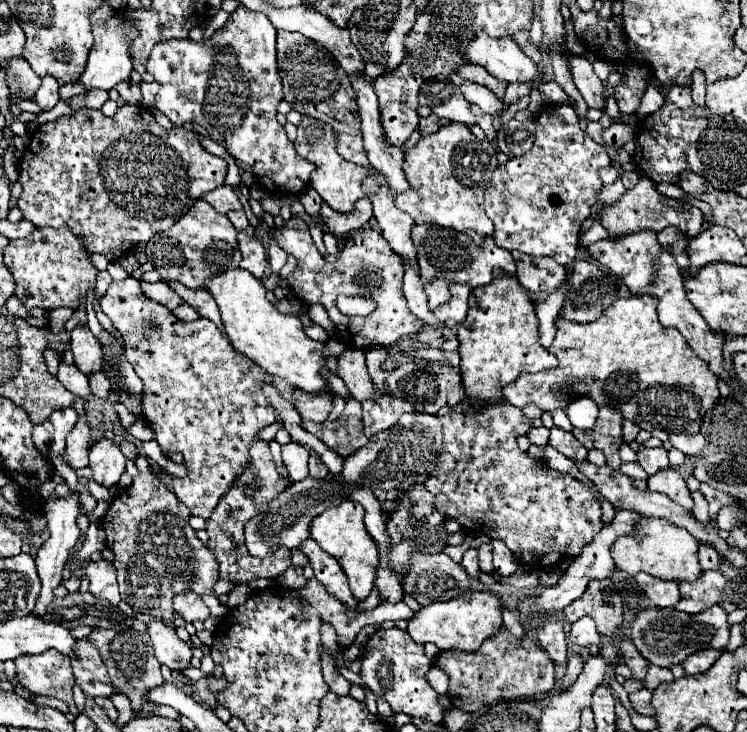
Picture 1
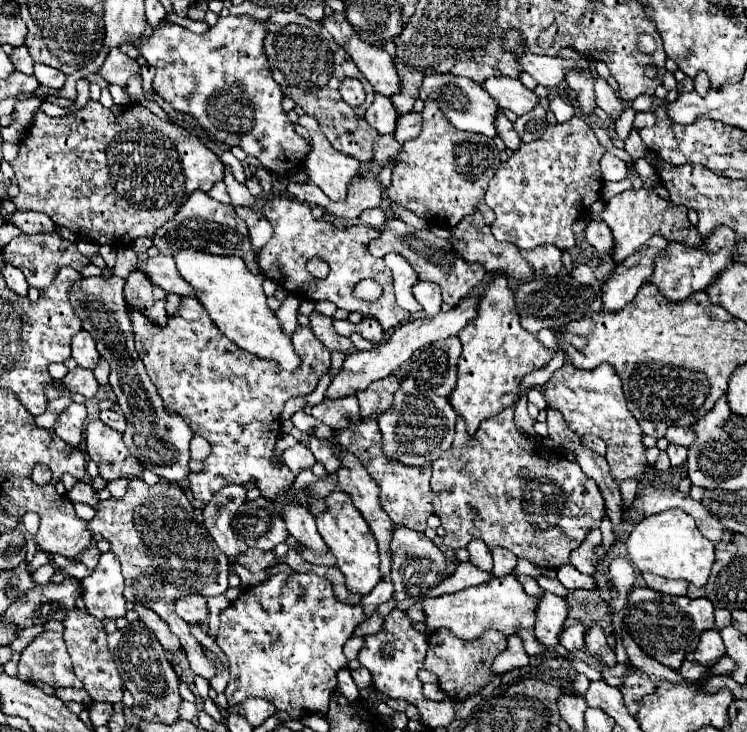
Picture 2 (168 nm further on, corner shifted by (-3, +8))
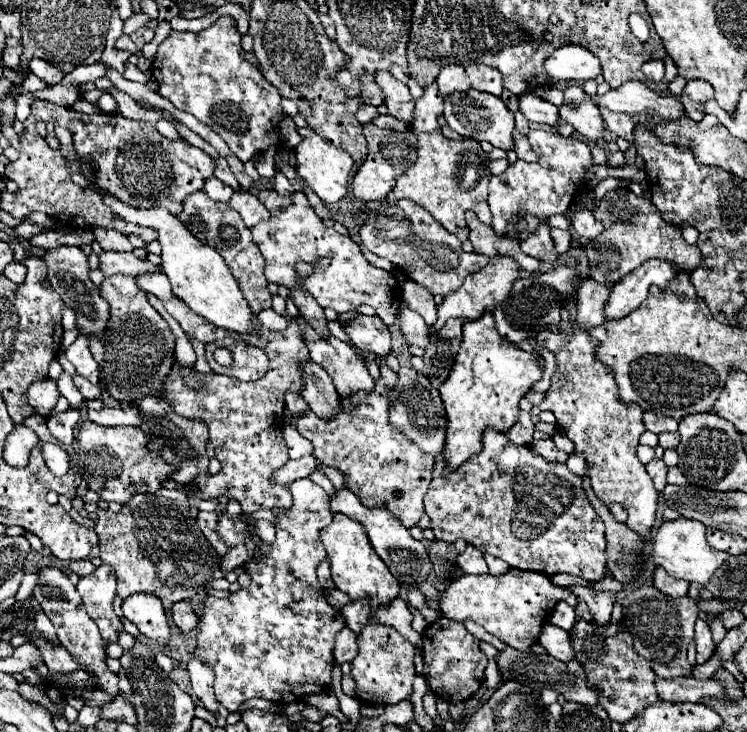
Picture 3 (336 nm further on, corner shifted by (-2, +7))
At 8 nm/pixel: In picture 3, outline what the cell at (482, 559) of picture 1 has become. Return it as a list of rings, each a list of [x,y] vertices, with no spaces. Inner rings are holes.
[[[468,545],[466,551],[458,555],[456,565],[458,565],[464,573],[478,573],[478,575],[480,575],[480,573],[488,573],[488,567],[486,567],[486,561],[484,561],[482,553],[480,553],[476,547],[472,547],[472,545]]]

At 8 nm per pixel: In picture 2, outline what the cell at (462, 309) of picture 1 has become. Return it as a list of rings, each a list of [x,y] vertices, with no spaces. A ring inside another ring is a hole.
[[[397,218],[387,220],[387,224],[381,228],[381,238],[377,242],[373,242],[373,246],[369,248],[369,252],[379,258],[383,258],[383,254],[387,250],[395,250],[395,252],[403,254],[411,262],[411,266],[415,268],[415,272],[419,274],[421,280],[437,282],[443,290],[443,302],[449,306],[457,306],[459,300],[469,296],[473,292],[473,288],[477,288],[485,276],[485,270],[481,270],[481,266],[469,264],[459,254],[453,254],[449,250],[447,240],[437,238],[429,230],[423,230],[421,234],[413,234],[413,230],[409,230],[403,222],[397,222]]]

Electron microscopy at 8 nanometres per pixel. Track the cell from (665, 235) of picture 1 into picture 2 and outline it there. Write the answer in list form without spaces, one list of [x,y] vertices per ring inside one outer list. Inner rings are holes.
[[[655,234],[651,240],[645,242],[645,246],[641,246],[641,250],[623,260],[603,286],[603,310],[615,312],[631,302],[637,296],[639,288],[651,278],[655,258],[661,256],[667,246],[669,242],[663,236]]]

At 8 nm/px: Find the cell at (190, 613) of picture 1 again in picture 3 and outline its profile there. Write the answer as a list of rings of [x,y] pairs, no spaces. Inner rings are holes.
[[[188,601],[174,603],[170,613],[172,613],[174,627],[178,627],[182,633],[190,633],[192,629],[196,629],[196,613]]]

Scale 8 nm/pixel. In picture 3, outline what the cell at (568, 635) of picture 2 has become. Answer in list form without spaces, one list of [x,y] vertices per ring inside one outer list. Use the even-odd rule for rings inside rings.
[[[546,623],[542,627],[538,643],[548,651],[548,655],[552,655],[558,661],[568,663],[572,659],[572,643],[568,639],[568,631],[564,631],[552,623]]]

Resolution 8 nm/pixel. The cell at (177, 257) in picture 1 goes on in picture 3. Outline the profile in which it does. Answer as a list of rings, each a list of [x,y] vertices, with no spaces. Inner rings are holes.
[[[196,191],[184,201],[184,209],[178,215],[178,219],[182,223],[186,223],[192,231],[192,235],[196,235],[204,245],[214,247],[224,257],[234,279],[238,279],[242,295],[248,301],[254,315],[272,307],[272,295],[268,291],[268,281],[264,277],[264,257],[260,255],[256,243],[252,241],[252,233],[240,219],[238,211],[234,211],[228,203],[216,203],[216,201],[208,199],[208,195],[204,191]]]

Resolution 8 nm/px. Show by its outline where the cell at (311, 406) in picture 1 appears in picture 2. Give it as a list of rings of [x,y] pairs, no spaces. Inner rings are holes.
[[[469,296],[465,300],[461,300],[455,308],[451,308],[449,312],[439,312],[433,318],[415,318],[411,322],[407,322],[405,326],[399,326],[383,344],[379,344],[375,350],[371,352],[359,352],[359,354],[351,354],[349,358],[345,358],[343,368],[331,378],[331,384],[325,392],[325,398],[337,400],[337,398],[345,398],[351,394],[357,394],[359,390],[365,390],[369,386],[369,382],[375,382],[379,378],[391,376],[395,370],[399,370],[411,356],[415,350],[423,348],[425,344],[449,338],[449,336],[457,336],[463,326],[475,316],[475,308],[477,308],[479,296]]]

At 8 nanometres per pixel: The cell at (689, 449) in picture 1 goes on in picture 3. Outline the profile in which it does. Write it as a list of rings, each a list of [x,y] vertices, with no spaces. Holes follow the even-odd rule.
[[[664,431],[664,433],[660,433],[658,435],[658,445],[662,447],[662,449],[674,449],[674,445],[680,441],[680,435],[678,435],[678,431]]]

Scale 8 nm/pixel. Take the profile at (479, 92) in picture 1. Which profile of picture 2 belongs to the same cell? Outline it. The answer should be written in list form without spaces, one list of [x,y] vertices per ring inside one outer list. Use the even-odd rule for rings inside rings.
[[[497,76],[497,78],[487,78],[481,82],[481,88],[497,102],[501,110],[511,110],[517,116],[533,110],[537,106],[539,98],[527,90],[519,80]]]

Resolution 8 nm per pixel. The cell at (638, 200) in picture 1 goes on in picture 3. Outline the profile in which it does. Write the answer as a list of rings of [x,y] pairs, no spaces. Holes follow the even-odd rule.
[[[614,189],[608,191],[596,205],[594,217],[604,223],[604,231],[600,237],[592,239],[590,243],[584,243],[586,255],[588,255],[588,265],[590,265],[590,279],[596,281],[598,285],[604,283],[618,283],[622,277],[626,277],[630,271],[640,267],[640,263],[648,259],[664,259],[668,261],[678,273],[690,273],[702,263],[702,255],[696,245],[688,245],[682,239],[682,231],[678,227],[672,227],[670,223],[664,223],[660,211],[652,205],[650,199],[636,197],[634,193],[626,191],[624,201],[628,203],[630,215],[622,221],[622,191],[624,189]]]

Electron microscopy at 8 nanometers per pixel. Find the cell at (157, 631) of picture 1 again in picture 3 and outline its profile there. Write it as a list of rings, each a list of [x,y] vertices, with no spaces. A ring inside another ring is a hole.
[[[136,593],[122,601],[122,615],[132,621],[138,631],[160,645],[166,645],[170,639],[170,625],[164,613],[164,607],[156,595]]]

